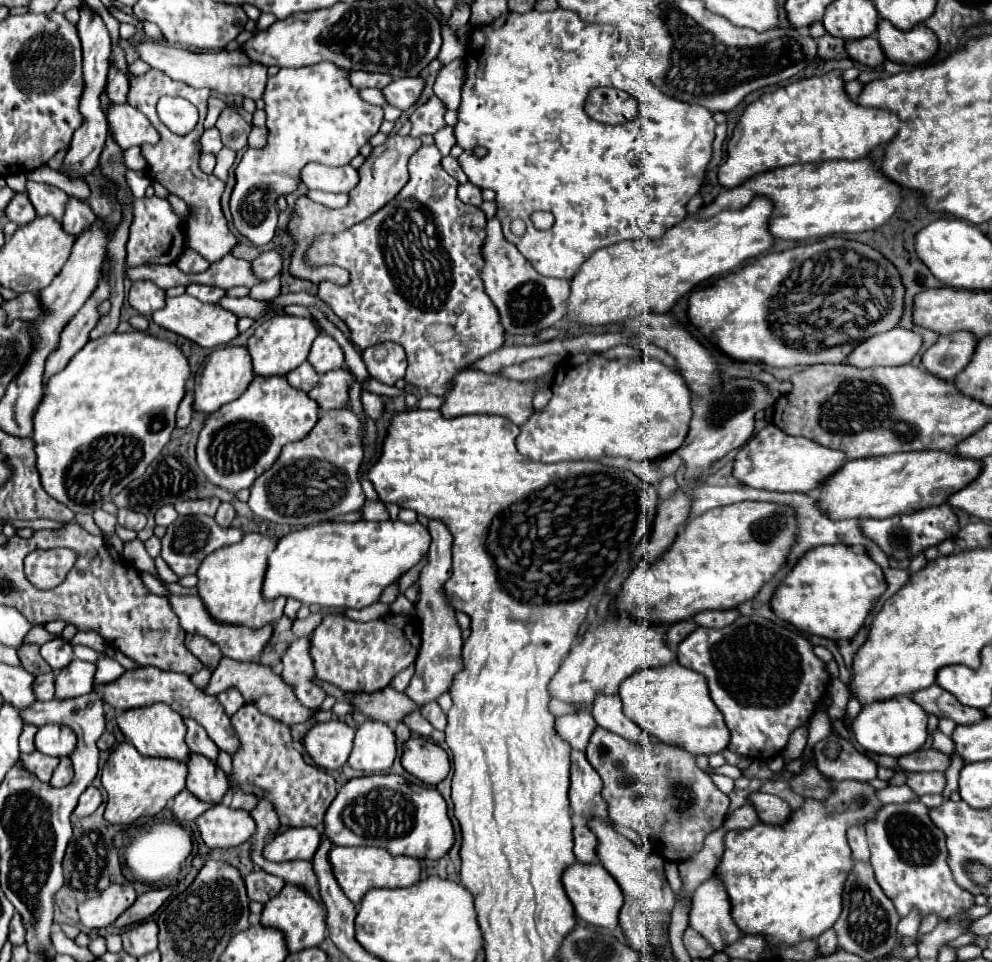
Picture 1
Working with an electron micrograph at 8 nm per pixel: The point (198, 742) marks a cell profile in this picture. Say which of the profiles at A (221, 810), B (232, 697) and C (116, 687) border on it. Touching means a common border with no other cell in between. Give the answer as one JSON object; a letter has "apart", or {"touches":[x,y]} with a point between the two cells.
{"A":"apart","B":"apart","C":{"touches":[204,730]}}

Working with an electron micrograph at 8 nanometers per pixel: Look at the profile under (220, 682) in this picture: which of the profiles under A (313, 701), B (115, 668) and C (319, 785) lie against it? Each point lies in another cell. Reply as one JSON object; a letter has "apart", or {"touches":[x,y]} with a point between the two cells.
{"A":{"touches":[301,703]},"B":"apart","C":{"touches":[267,715]}}

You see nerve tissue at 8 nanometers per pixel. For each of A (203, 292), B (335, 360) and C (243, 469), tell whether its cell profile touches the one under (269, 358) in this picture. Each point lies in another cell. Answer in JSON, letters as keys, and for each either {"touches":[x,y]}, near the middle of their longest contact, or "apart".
{"A":"apart","B":{"touches":[312,344]},"C":{"touches":[270,376]}}

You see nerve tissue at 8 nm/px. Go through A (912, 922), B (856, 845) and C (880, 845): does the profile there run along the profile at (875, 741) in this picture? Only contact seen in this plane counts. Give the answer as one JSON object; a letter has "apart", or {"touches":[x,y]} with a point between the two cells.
{"A":"apart","B":"apart","C":"apart"}

